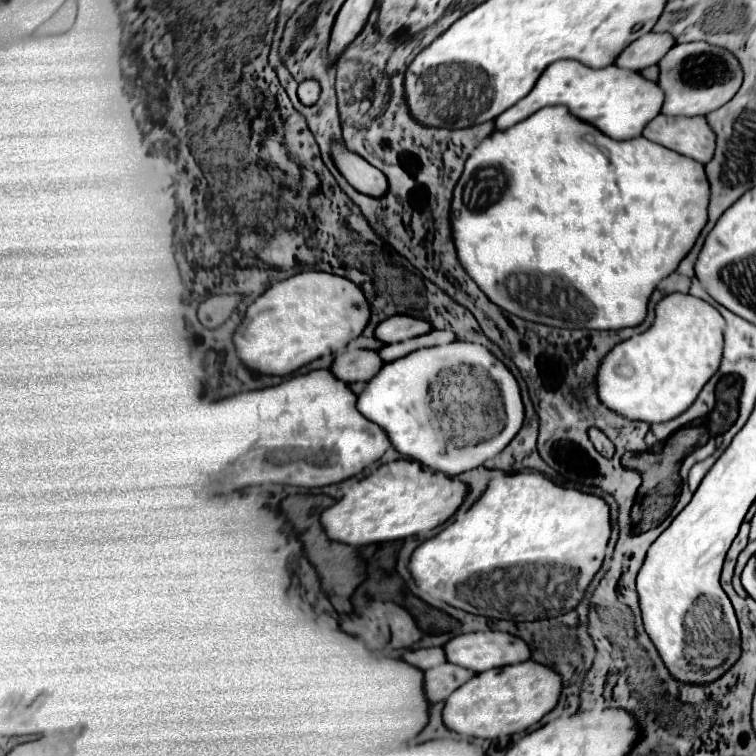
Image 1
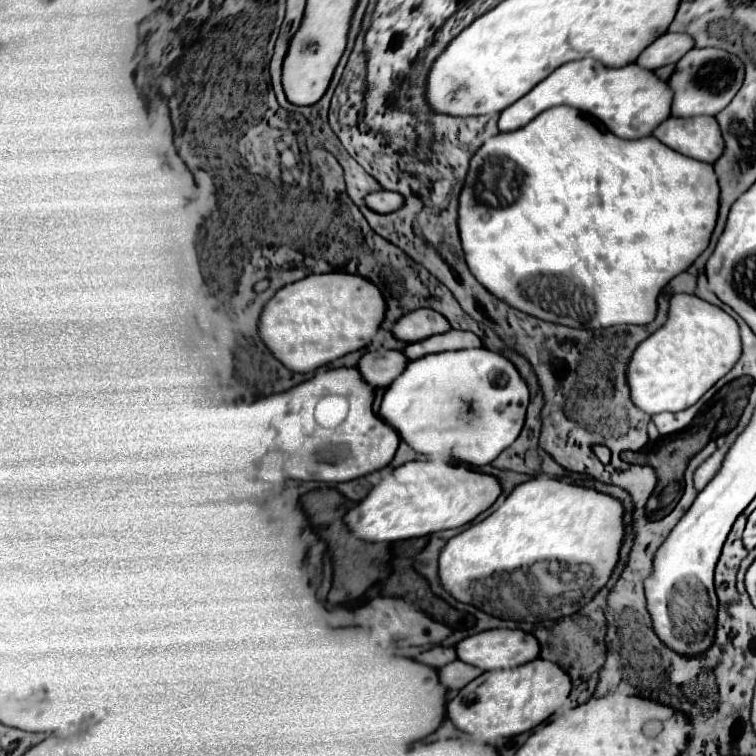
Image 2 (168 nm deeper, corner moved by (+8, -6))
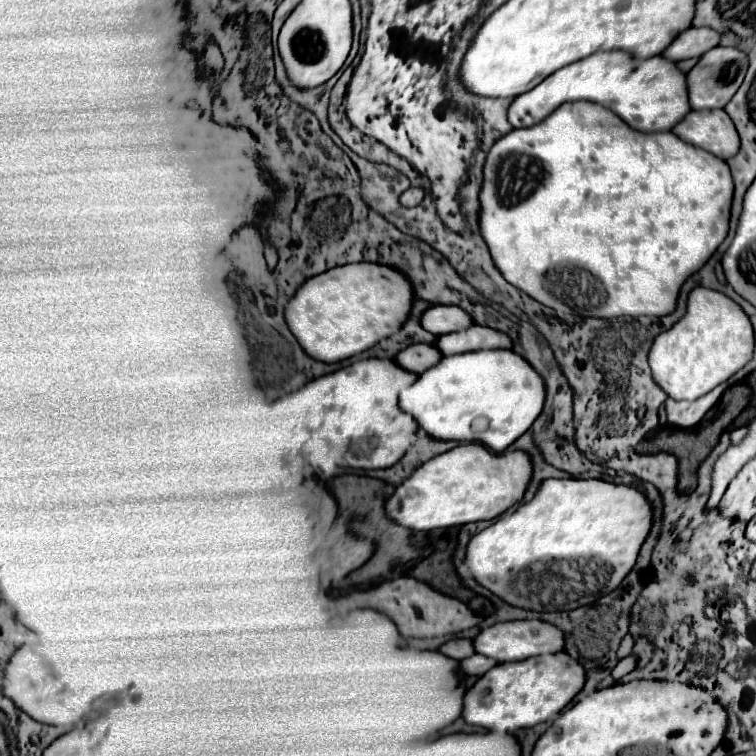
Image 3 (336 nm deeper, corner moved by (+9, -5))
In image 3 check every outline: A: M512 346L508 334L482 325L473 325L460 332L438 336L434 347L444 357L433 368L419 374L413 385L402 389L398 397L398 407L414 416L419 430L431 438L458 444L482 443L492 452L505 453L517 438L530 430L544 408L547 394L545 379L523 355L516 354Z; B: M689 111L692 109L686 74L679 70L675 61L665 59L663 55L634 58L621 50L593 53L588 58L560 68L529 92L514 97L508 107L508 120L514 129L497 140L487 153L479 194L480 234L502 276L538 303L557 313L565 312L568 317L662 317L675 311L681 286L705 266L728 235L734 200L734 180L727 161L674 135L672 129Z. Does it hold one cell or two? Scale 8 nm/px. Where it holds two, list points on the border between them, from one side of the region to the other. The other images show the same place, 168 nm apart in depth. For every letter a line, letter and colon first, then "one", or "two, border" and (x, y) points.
A: two, border (511, 349), (476, 349), (474, 351), (444, 356)
B: two, border (514, 129), (536, 124), (565, 101), (585, 99), (607, 107), (635, 129), (671, 131)

